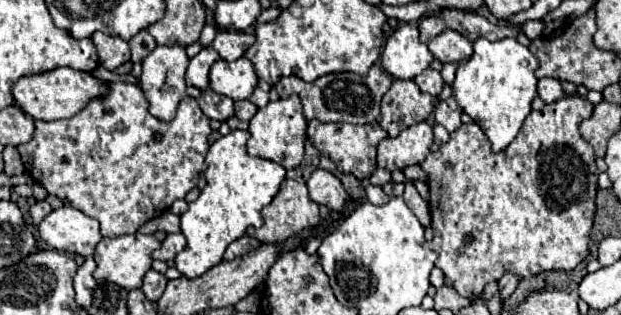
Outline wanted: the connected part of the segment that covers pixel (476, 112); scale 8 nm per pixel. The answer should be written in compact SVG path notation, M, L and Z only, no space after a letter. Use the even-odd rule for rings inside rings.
M509 37L501 41L477 39L473 43L473 55L457 67L453 97L459 107L481 127L495 153L501 153L505 147L509 147L525 117L531 113L531 101L537 97L537 67L537 57L517 39Z

